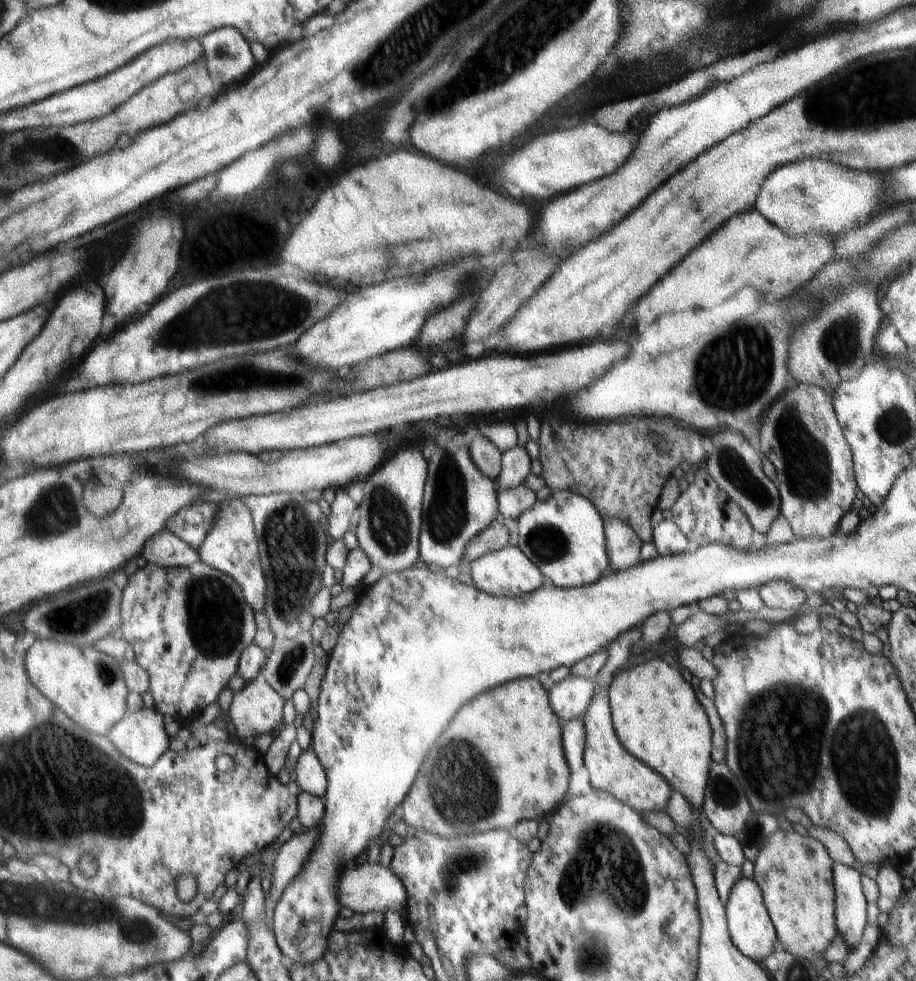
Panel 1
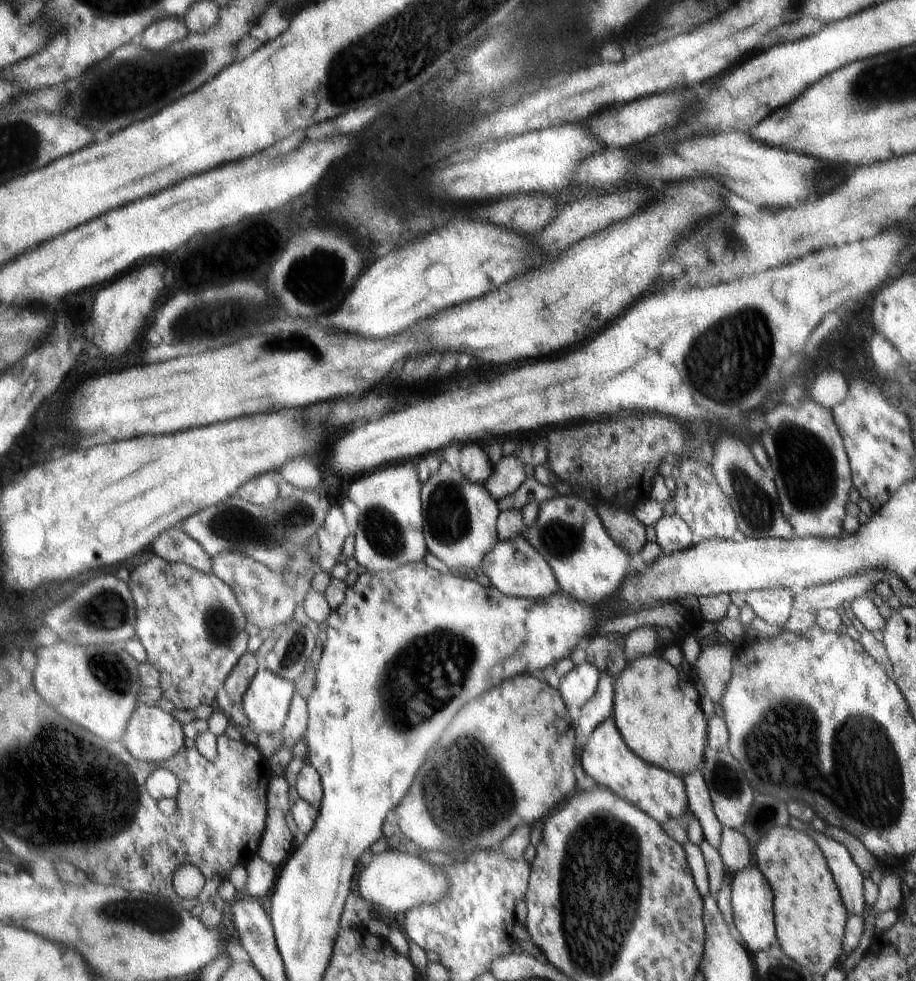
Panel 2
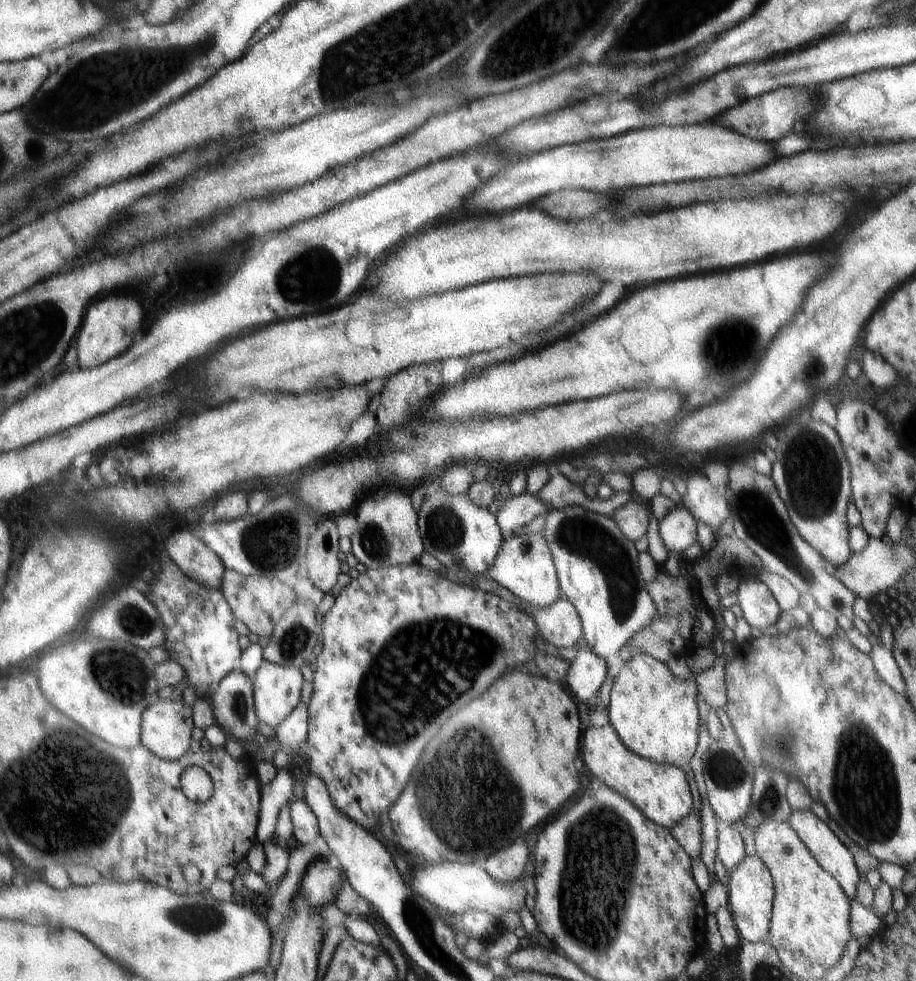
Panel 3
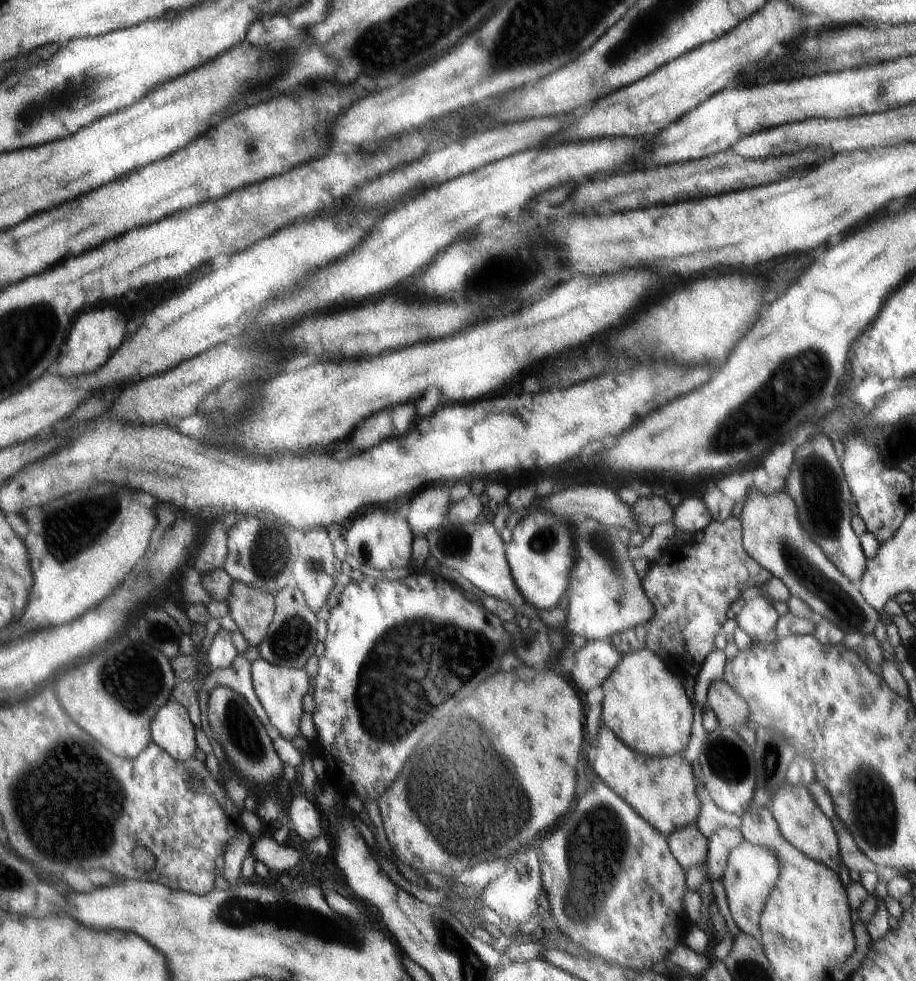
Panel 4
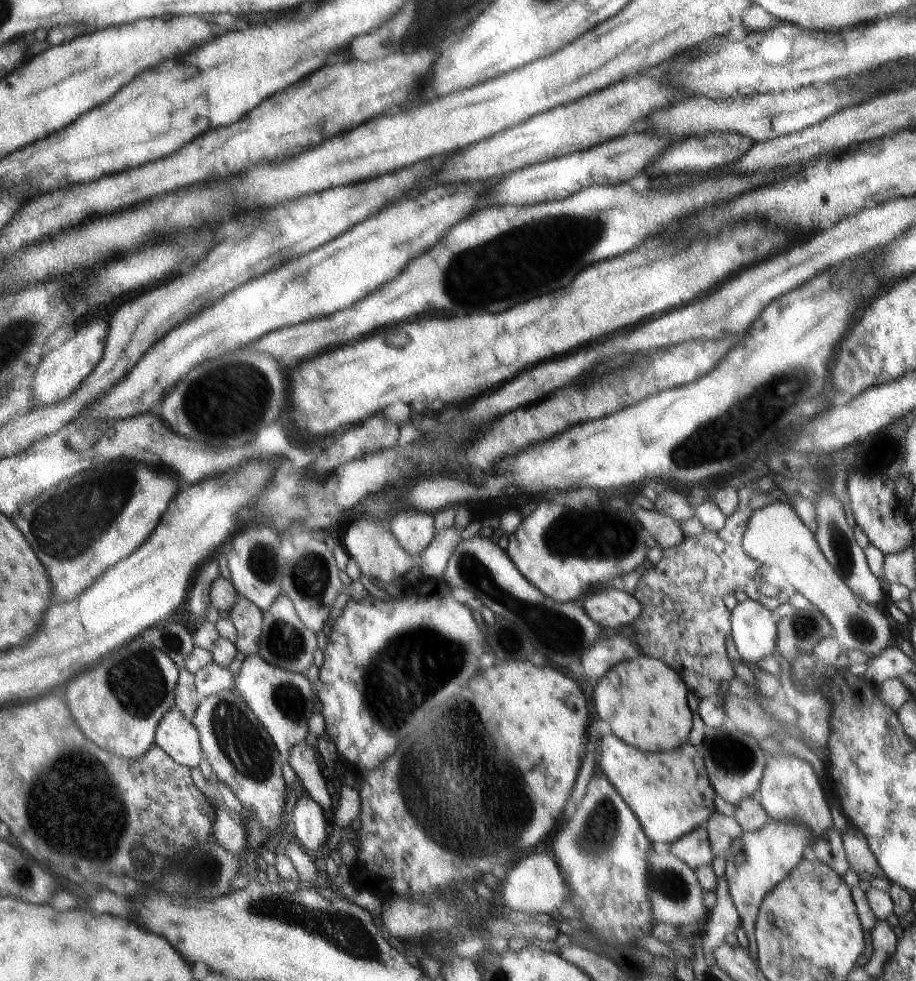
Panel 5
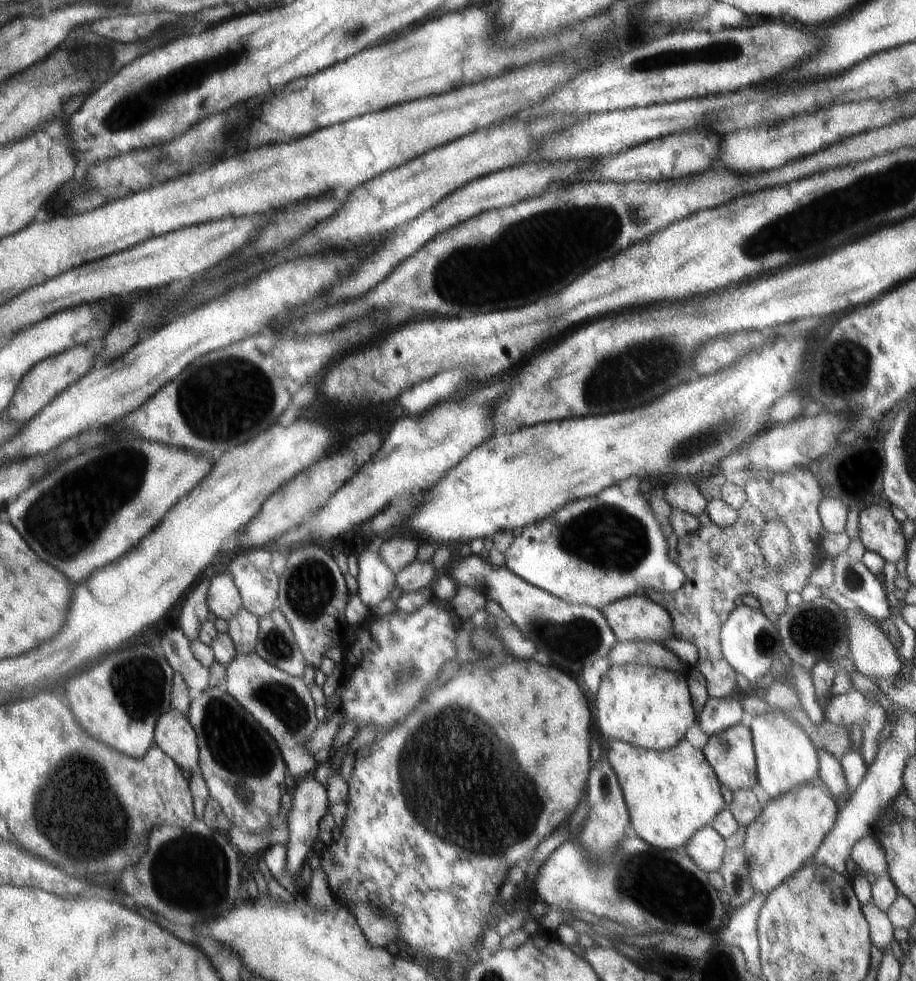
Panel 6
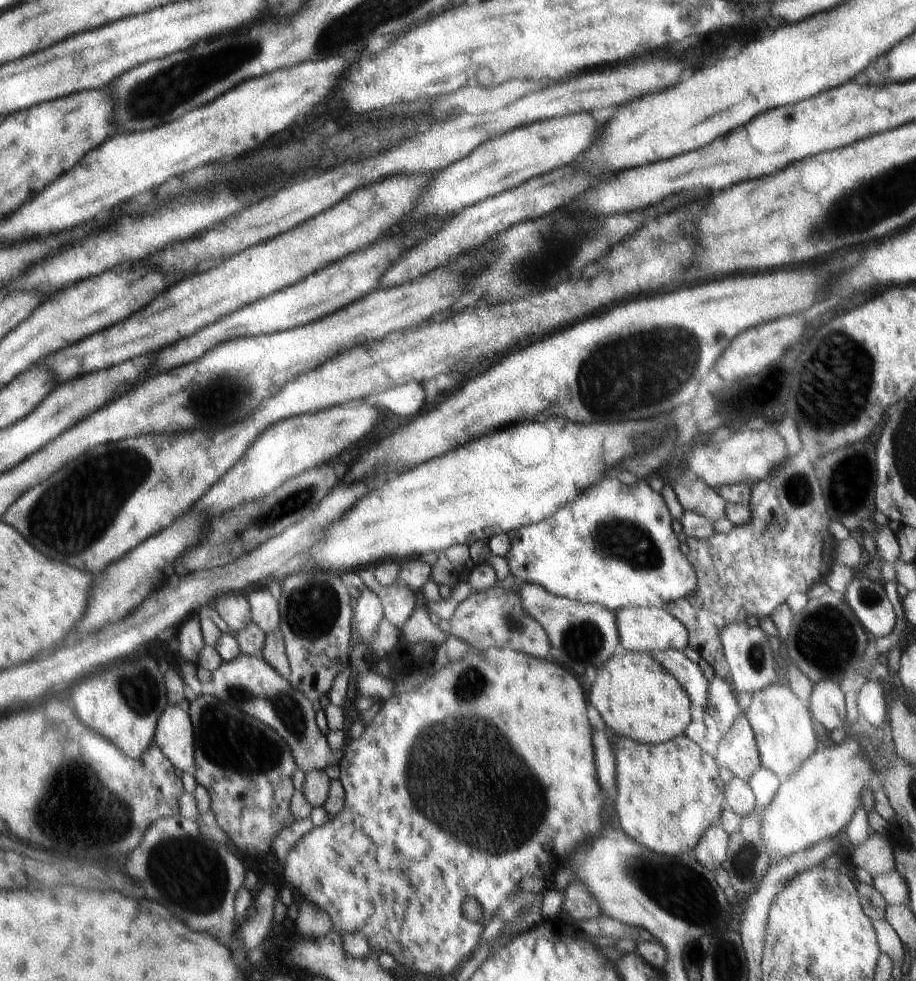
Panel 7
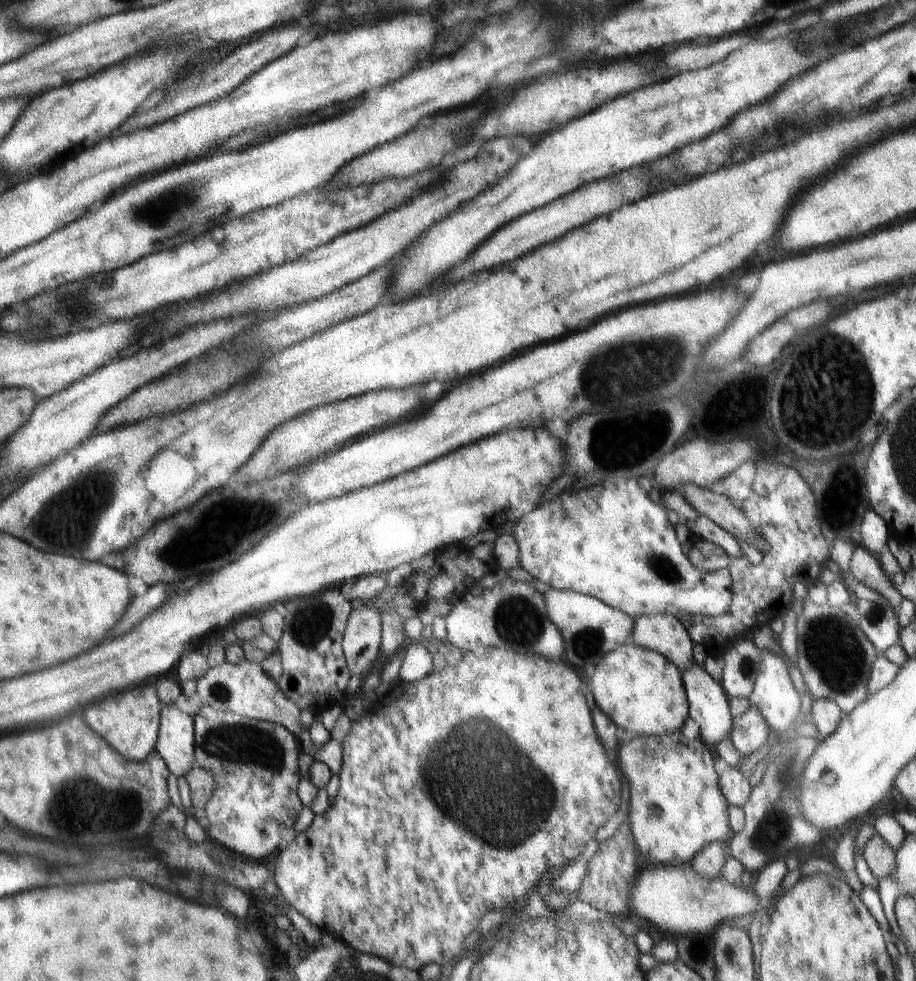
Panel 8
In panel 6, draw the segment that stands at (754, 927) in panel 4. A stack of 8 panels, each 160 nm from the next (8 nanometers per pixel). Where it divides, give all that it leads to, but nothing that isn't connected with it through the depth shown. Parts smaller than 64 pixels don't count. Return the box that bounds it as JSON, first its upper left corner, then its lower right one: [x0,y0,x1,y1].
[744,784,838,894]

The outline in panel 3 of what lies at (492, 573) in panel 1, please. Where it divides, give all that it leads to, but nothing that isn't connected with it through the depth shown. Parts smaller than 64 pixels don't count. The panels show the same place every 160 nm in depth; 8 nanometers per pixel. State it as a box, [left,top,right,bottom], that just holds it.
[486,532,560,608]

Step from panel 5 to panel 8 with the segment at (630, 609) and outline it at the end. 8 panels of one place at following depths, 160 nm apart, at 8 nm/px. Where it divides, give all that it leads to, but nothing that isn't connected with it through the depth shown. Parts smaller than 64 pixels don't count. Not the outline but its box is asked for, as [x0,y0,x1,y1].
[630,613,695,672]

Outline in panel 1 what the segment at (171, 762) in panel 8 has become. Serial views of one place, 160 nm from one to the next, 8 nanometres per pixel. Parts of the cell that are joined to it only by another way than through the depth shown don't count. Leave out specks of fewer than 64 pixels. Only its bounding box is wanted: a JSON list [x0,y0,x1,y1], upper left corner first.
[105,706,170,766]

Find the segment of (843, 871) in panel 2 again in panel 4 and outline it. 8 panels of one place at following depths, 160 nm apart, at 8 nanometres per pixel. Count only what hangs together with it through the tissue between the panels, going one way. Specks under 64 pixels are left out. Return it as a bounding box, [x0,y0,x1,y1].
[769,782,842,873]

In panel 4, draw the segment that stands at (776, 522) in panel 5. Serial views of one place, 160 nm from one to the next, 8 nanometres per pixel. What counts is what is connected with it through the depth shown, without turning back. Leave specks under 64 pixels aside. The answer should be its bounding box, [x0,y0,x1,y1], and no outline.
[740,492,882,640]

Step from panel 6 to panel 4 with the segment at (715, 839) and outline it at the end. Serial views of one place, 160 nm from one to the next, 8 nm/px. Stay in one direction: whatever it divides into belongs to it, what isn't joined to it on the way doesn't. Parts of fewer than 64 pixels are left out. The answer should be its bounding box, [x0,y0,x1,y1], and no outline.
[665,826,708,871]

